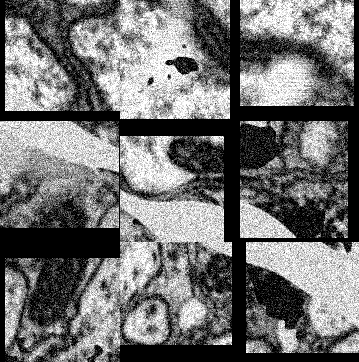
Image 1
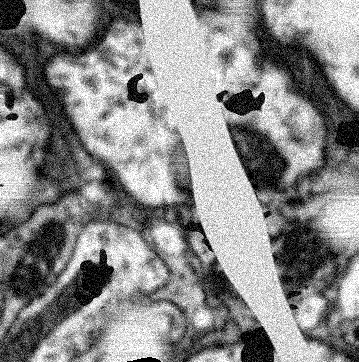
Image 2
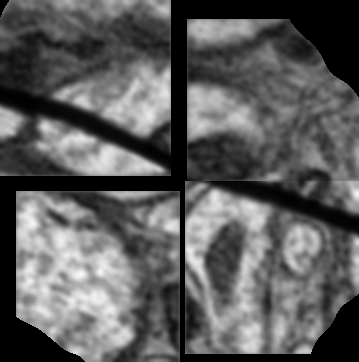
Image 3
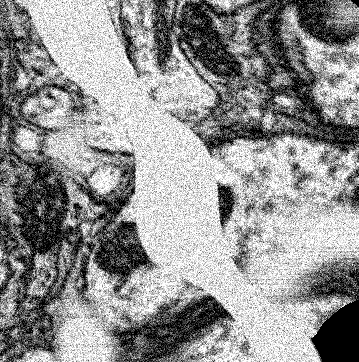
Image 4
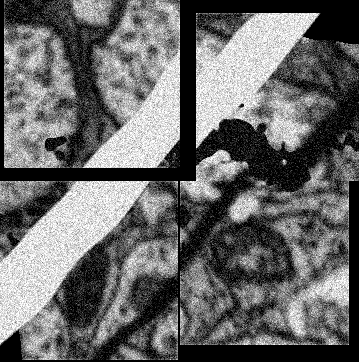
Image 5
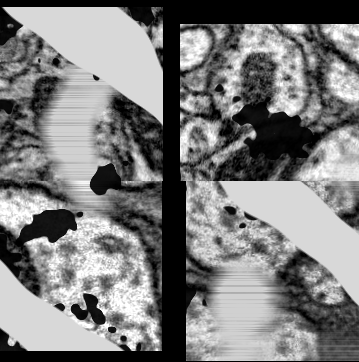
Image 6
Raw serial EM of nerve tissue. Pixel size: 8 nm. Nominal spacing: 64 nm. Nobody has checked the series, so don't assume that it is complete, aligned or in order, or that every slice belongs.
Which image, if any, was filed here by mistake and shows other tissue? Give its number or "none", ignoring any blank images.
none

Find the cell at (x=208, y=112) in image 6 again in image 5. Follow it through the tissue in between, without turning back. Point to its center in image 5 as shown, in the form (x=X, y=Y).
(x=130, y=354)

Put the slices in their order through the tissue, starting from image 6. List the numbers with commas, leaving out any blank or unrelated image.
6, 5, 3, 2, 4, 1

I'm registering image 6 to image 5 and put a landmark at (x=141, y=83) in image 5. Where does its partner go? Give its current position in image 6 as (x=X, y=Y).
(x=232, y=242)

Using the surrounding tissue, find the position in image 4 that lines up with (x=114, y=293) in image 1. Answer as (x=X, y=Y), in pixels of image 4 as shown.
(x=175, y=86)

